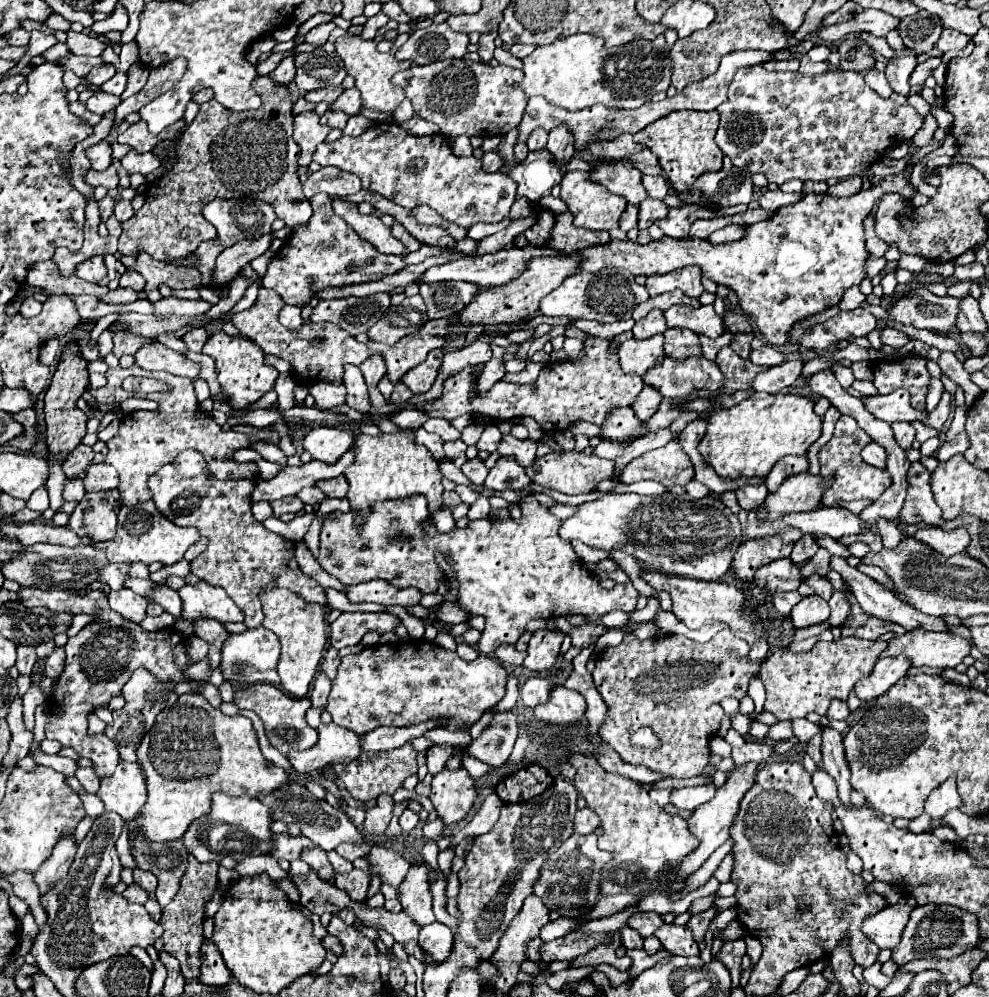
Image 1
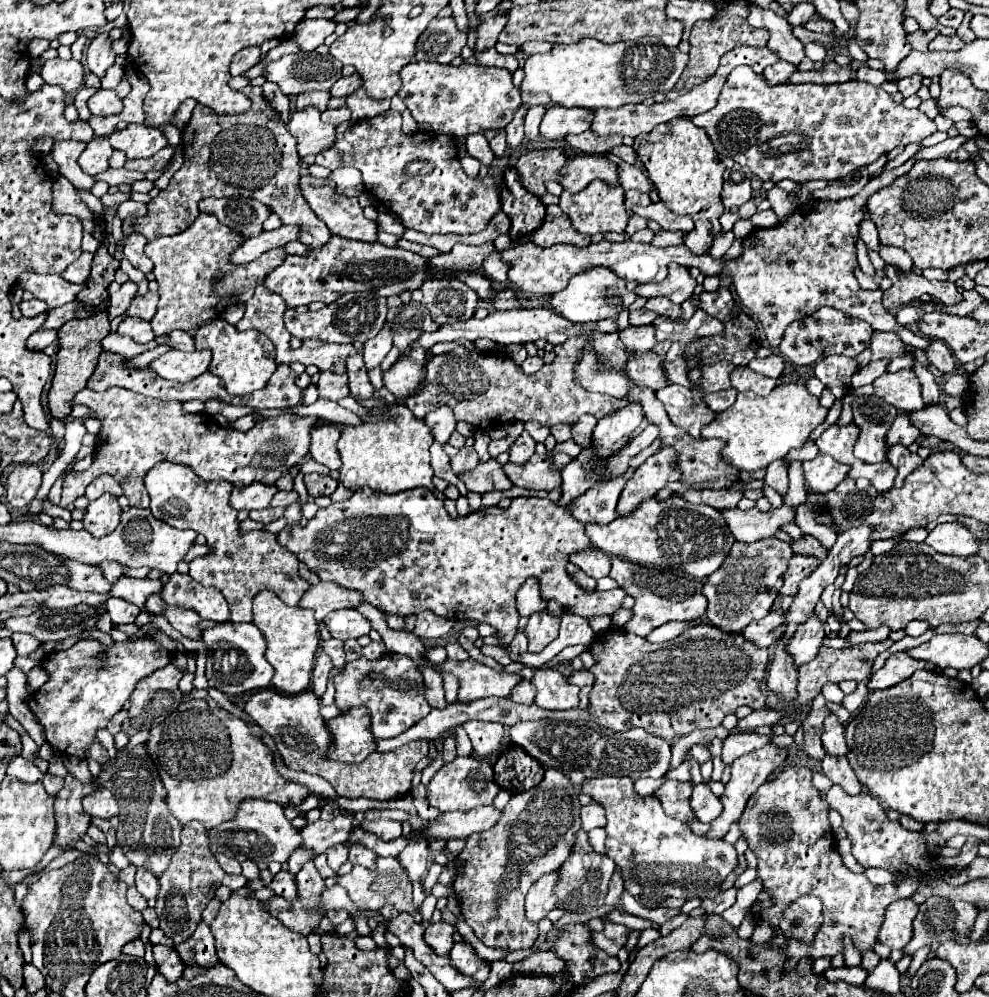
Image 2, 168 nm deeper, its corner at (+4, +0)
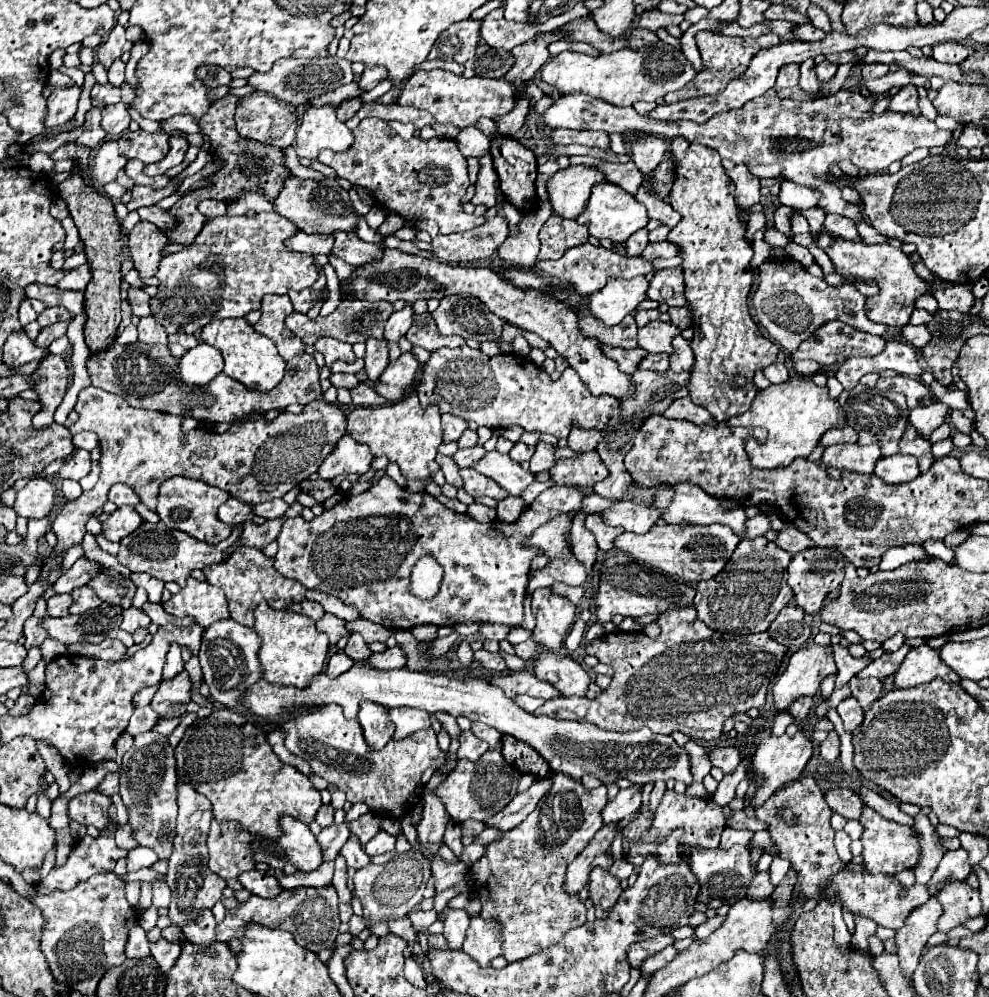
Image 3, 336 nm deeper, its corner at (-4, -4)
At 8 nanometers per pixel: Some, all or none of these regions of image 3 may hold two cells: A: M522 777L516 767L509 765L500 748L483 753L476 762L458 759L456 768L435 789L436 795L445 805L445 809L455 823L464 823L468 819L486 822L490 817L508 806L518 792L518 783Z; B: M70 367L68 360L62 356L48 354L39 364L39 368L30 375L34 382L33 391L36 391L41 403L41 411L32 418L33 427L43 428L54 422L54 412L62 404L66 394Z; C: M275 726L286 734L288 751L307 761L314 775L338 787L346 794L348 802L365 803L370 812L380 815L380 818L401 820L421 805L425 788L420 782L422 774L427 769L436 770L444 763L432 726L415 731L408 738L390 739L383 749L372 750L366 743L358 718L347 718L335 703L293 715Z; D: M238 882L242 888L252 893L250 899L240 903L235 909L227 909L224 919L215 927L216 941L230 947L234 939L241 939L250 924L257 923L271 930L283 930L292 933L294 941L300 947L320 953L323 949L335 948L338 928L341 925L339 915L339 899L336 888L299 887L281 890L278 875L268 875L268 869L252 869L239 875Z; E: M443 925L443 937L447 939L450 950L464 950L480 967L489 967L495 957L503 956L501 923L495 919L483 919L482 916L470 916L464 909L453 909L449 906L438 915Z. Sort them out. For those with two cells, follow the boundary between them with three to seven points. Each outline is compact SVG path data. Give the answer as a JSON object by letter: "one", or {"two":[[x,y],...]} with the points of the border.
{"A":"one","B":"one","C":"one","D":{"two":[[281,891],[273,897],[253,894]]},"E":{"two":[[471,917],[466,930],[466,936],[460,947],[461,949]]}}

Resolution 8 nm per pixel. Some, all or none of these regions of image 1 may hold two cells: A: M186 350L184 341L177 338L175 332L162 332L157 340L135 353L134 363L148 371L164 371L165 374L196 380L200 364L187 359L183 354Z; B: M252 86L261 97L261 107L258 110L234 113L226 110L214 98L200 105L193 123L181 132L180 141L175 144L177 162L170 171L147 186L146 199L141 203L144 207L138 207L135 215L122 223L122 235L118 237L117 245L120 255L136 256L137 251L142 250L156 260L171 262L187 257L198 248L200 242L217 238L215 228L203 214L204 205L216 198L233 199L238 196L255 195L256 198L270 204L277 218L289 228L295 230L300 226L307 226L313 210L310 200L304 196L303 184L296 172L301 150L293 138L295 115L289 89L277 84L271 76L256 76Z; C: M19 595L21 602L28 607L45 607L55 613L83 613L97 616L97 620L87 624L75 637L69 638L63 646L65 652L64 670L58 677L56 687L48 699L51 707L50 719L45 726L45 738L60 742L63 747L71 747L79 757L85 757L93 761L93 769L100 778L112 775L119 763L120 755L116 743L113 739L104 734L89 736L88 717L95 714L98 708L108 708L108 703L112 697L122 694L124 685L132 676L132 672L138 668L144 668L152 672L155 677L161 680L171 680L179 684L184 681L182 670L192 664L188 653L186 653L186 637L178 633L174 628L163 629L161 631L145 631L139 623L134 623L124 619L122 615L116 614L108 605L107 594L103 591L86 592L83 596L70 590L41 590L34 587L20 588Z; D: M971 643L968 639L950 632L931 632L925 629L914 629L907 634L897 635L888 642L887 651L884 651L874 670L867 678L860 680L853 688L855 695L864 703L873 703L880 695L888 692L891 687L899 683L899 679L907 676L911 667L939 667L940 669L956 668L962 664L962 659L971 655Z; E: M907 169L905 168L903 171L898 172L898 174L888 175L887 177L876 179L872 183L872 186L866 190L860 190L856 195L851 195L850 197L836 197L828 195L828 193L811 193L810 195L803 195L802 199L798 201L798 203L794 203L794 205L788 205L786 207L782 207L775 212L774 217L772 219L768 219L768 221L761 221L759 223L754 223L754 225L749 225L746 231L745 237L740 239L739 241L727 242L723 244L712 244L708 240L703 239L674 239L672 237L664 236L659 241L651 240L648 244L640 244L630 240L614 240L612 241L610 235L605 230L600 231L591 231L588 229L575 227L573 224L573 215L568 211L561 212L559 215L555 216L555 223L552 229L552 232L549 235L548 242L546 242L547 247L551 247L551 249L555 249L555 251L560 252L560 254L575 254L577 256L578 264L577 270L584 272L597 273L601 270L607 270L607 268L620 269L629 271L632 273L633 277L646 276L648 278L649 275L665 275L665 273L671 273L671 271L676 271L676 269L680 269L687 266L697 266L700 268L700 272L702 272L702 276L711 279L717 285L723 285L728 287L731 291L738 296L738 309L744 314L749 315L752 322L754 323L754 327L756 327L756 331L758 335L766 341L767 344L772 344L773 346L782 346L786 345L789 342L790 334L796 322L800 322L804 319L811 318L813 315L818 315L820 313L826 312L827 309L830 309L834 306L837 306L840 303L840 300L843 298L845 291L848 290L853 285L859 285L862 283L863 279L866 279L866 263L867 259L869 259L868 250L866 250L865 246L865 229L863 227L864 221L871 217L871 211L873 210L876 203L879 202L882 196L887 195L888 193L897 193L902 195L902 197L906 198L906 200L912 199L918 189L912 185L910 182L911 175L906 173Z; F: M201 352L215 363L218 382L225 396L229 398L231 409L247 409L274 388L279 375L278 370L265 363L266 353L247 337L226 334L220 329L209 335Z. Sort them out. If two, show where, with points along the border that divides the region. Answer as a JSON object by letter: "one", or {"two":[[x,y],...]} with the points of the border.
{"A":{"two":[[157,341],[170,348],[182,354]]},"B":"one","C":"one","D":{"two":[[882,656],[902,654],[913,666]]},"E":{"two":[[610,240],[602,244],[593,244],[578,249],[574,253]]},"F":"one"}

